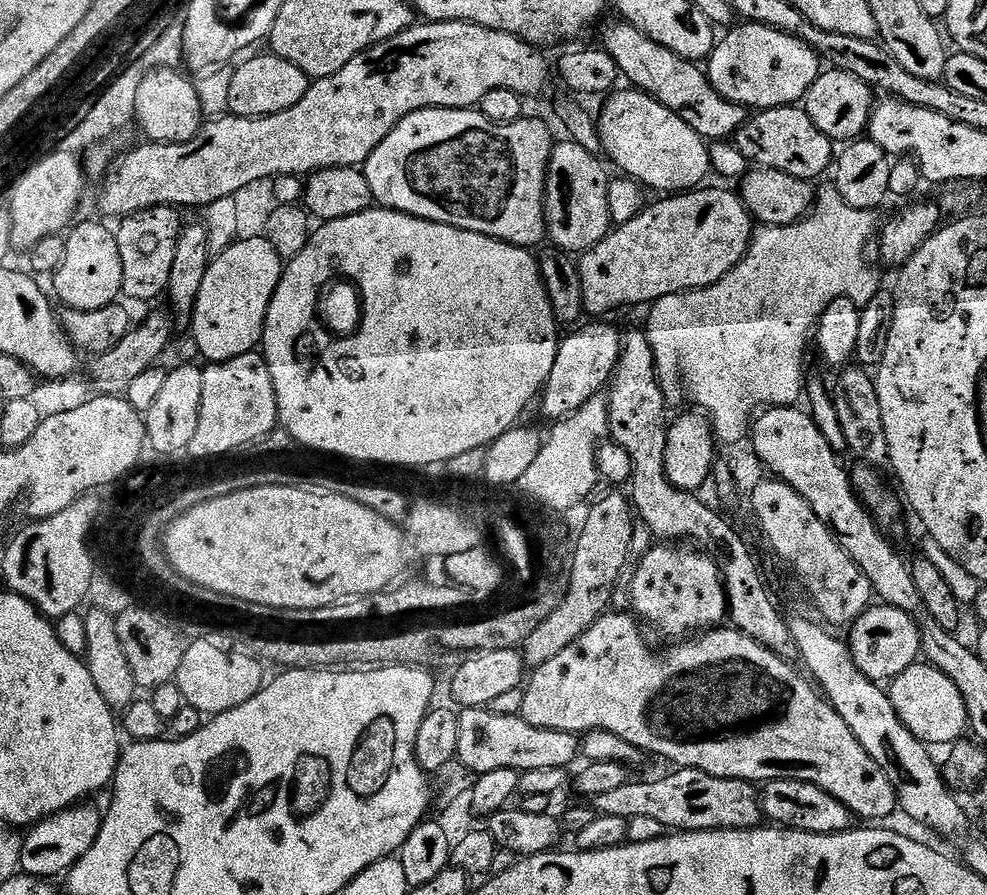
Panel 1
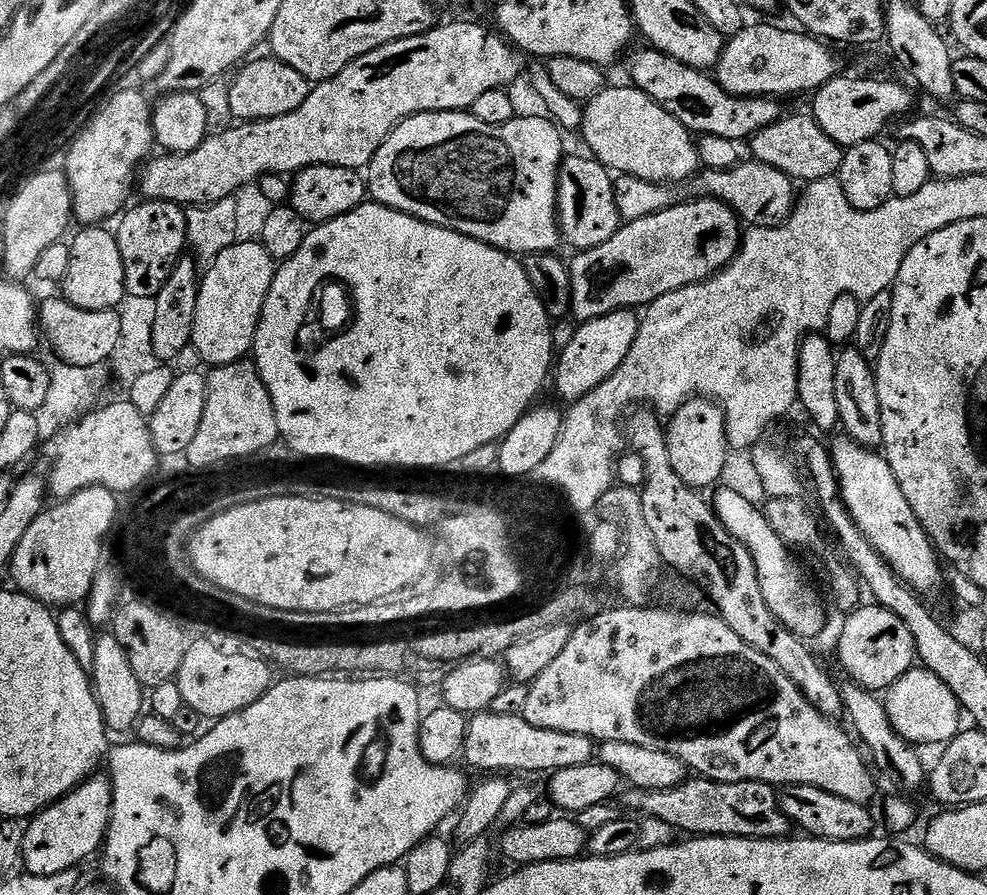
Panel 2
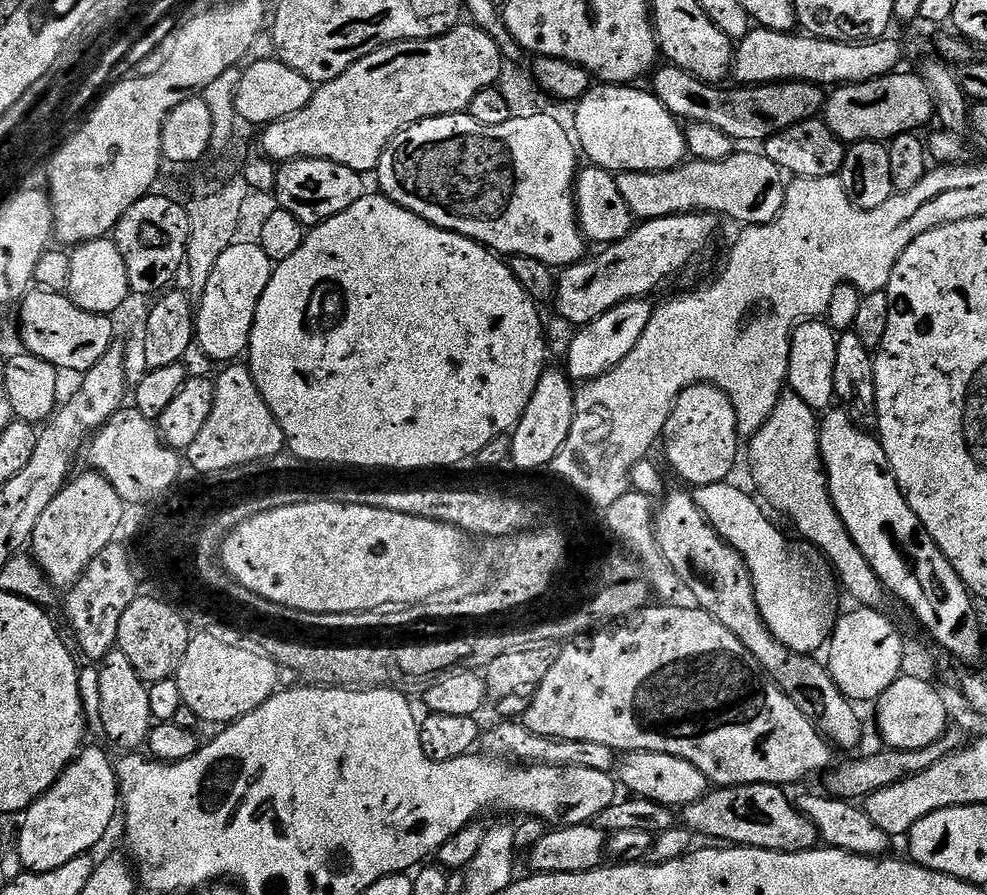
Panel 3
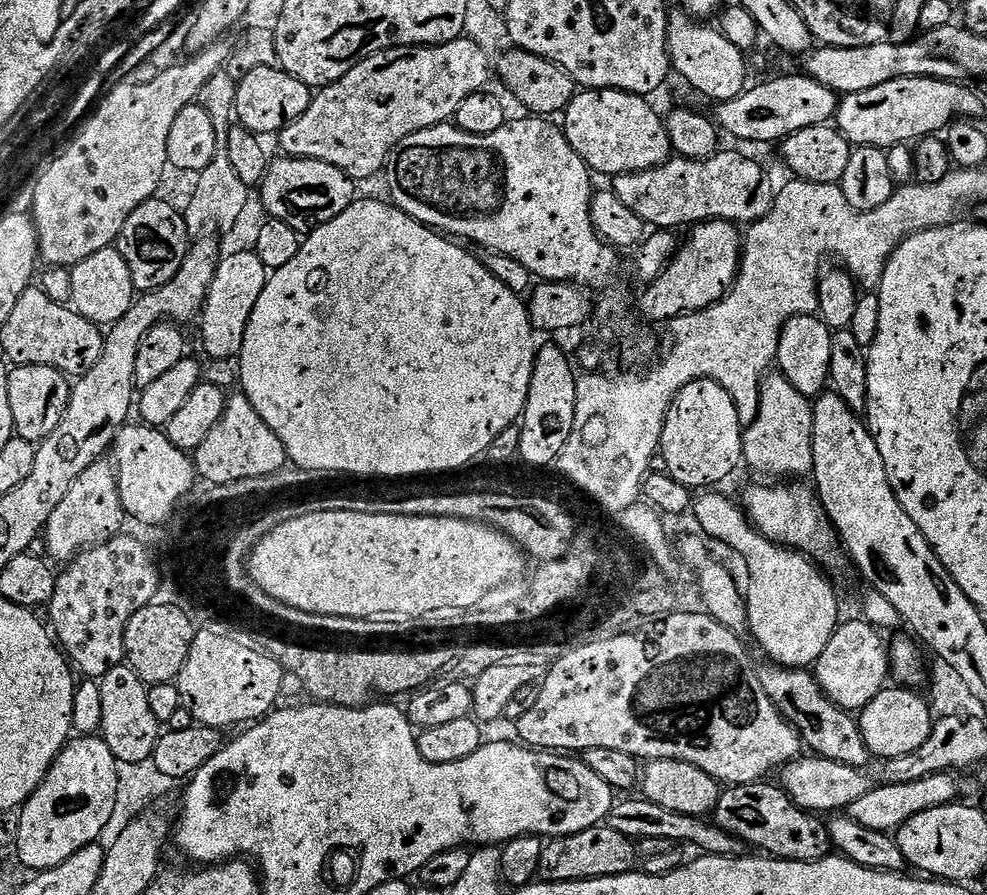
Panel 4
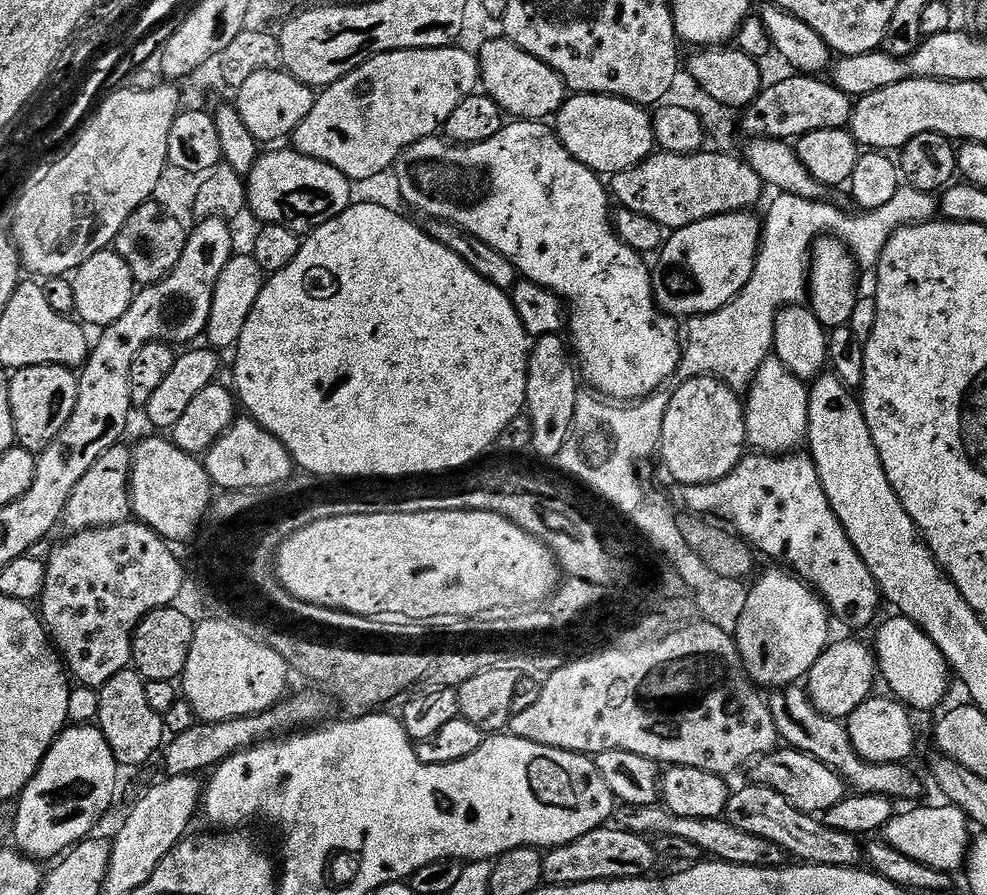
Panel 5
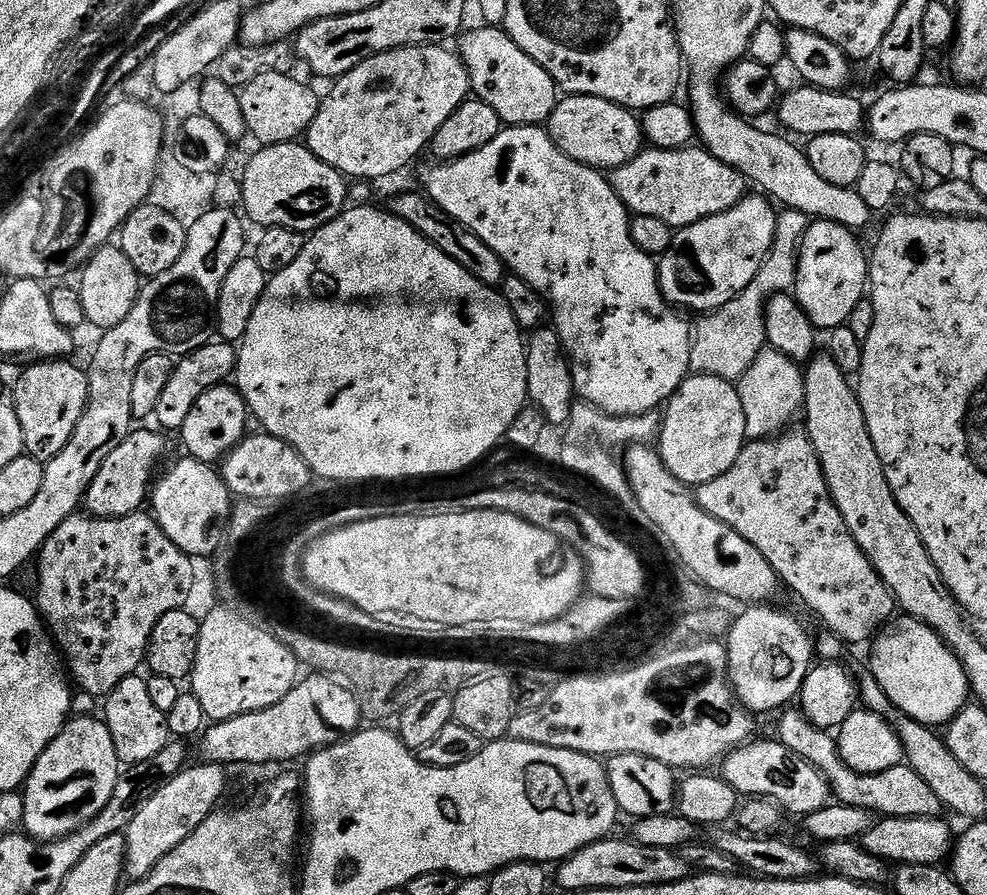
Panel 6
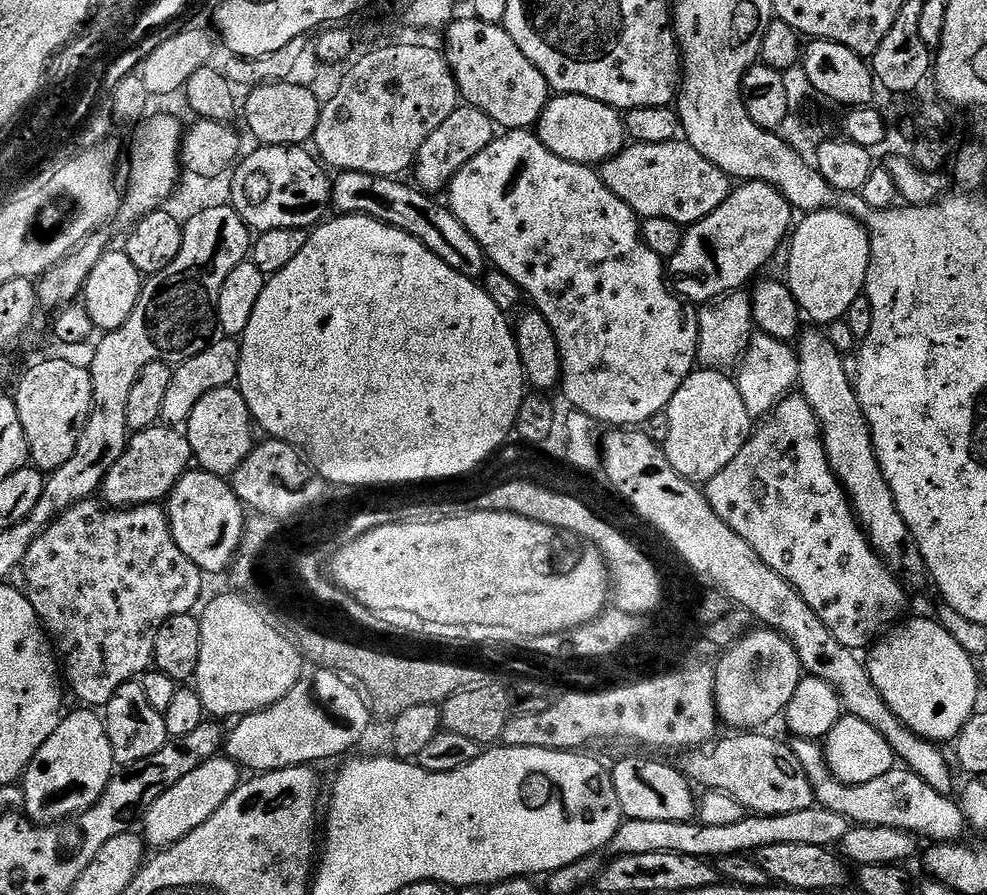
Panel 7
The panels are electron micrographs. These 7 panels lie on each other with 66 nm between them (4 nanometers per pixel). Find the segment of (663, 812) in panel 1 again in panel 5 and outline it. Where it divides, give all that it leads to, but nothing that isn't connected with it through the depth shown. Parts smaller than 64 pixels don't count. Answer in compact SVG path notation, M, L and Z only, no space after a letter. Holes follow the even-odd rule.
M748 782L745 788L740 788L728 797L728 811L726 819L738 830L746 830L746 834L755 834L757 838L766 838L766 842L774 842L789 857L806 864L821 864L822 866L838 866L839 868L859 868L865 863L866 850L861 837L851 836L842 830L834 830L829 824L824 823L819 815L803 812L794 807L778 790L767 788L755 782Z

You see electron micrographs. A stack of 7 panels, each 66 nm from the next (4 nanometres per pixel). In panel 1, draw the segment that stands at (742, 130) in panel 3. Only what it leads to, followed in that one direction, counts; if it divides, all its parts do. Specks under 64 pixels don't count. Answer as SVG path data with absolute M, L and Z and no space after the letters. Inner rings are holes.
M615 22L604 32L602 47L614 58L620 68L621 77L629 80L633 89L653 96L666 110L678 114L690 130L694 130L703 140L715 142L735 137L738 129L748 121L749 109L728 101L718 94L718 90L708 81L708 73L699 63L683 60L674 50L666 50L654 42L642 30L627 22Z

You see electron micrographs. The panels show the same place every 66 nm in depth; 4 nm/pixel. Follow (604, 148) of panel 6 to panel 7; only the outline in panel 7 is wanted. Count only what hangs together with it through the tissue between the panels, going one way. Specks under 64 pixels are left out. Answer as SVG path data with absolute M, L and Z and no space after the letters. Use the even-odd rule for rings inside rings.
M553 95L540 116L538 135L558 158L589 166L600 166L606 160L613 160L626 147L624 116L609 104L585 96Z

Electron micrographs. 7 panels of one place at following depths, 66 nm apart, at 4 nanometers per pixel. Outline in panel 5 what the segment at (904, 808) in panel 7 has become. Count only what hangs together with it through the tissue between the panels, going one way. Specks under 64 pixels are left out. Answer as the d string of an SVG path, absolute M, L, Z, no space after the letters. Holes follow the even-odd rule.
M787 686L773 691L770 696L772 717L776 723L779 739L789 748L810 754L818 758L830 770L834 770L844 779L845 785L853 793L862 796L886 796L900 800L916 802L920 796L920 784L914 773L903 763L870 764L852 749L845 721L831 720L816 709L804 686Z

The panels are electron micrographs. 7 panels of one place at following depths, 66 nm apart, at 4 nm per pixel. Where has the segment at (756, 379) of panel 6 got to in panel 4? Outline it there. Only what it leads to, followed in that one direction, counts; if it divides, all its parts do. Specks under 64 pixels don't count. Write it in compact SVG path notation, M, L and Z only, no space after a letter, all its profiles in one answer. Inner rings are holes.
M779 374L765 376L764 383L760 385L760 405L758 416L754 422L744 428L744 458L743 463L749 464L756 472L761 472L764 478L804 478L812 470L814 450L814 418L812 417L813 401L809 397L798 394L794 386L790 386L788 379Z

